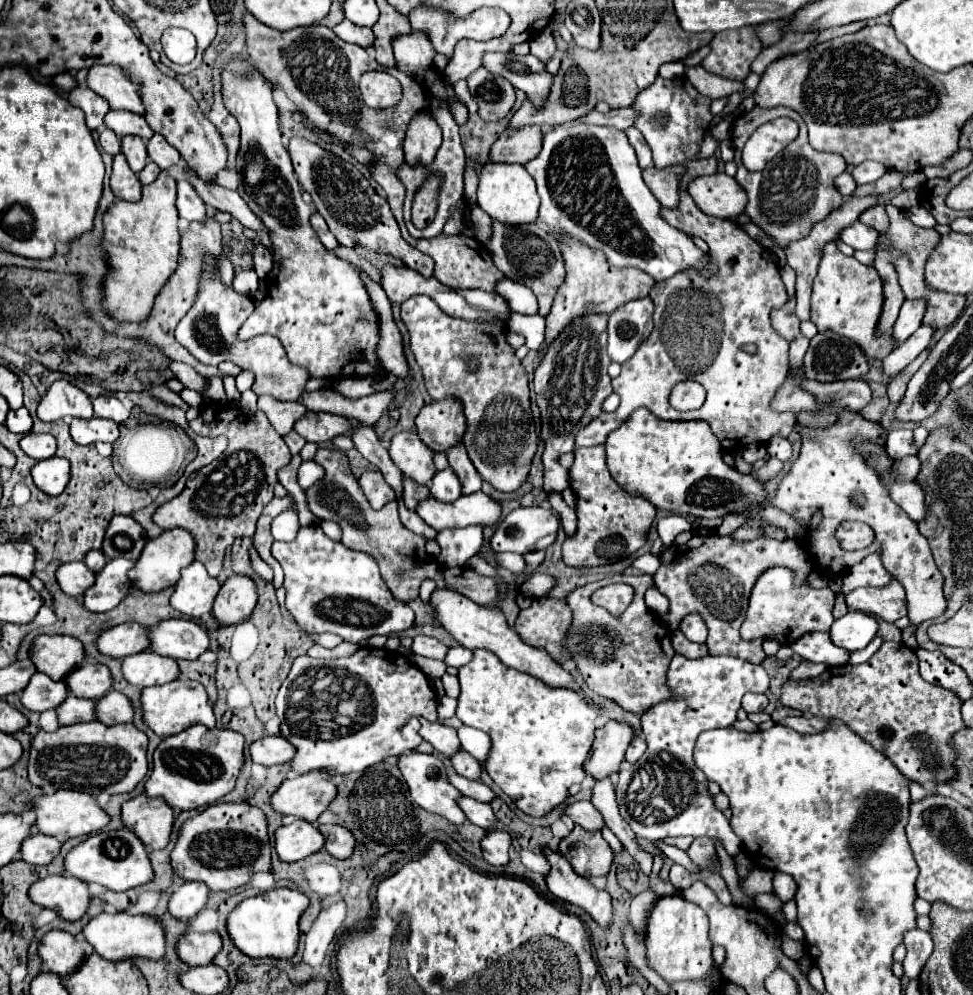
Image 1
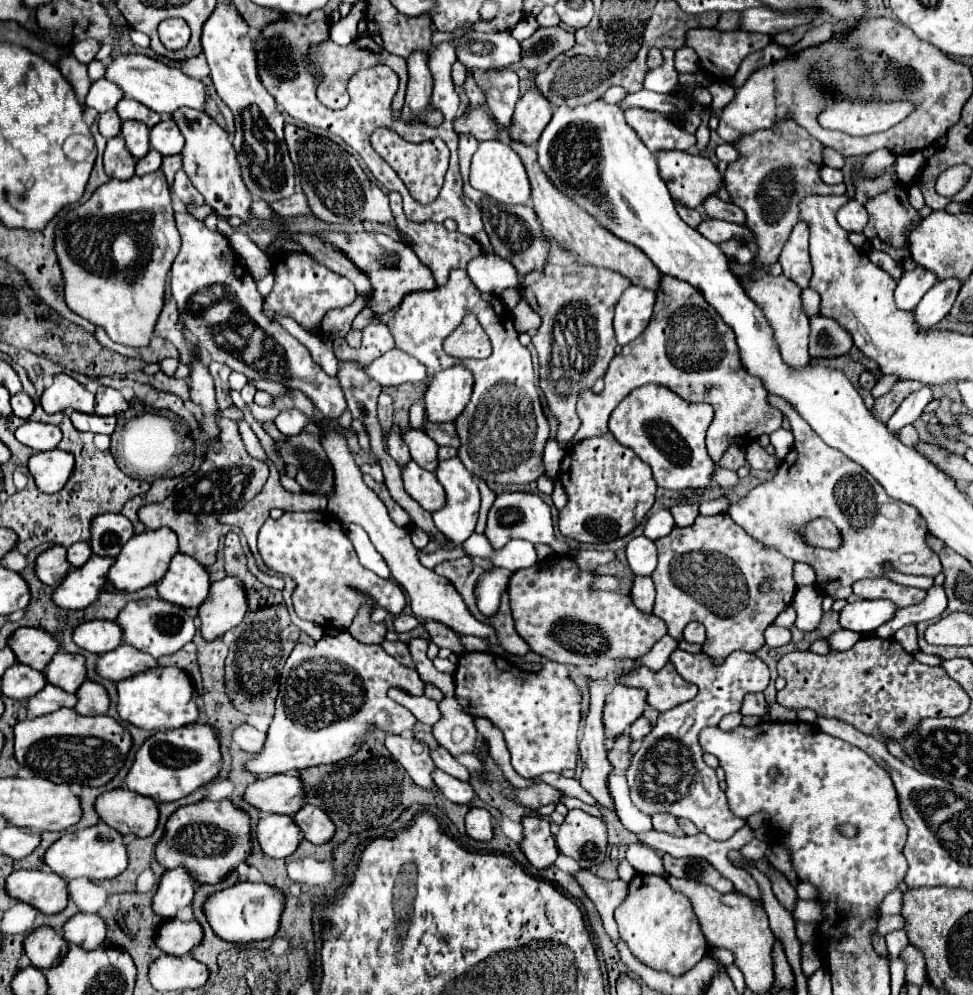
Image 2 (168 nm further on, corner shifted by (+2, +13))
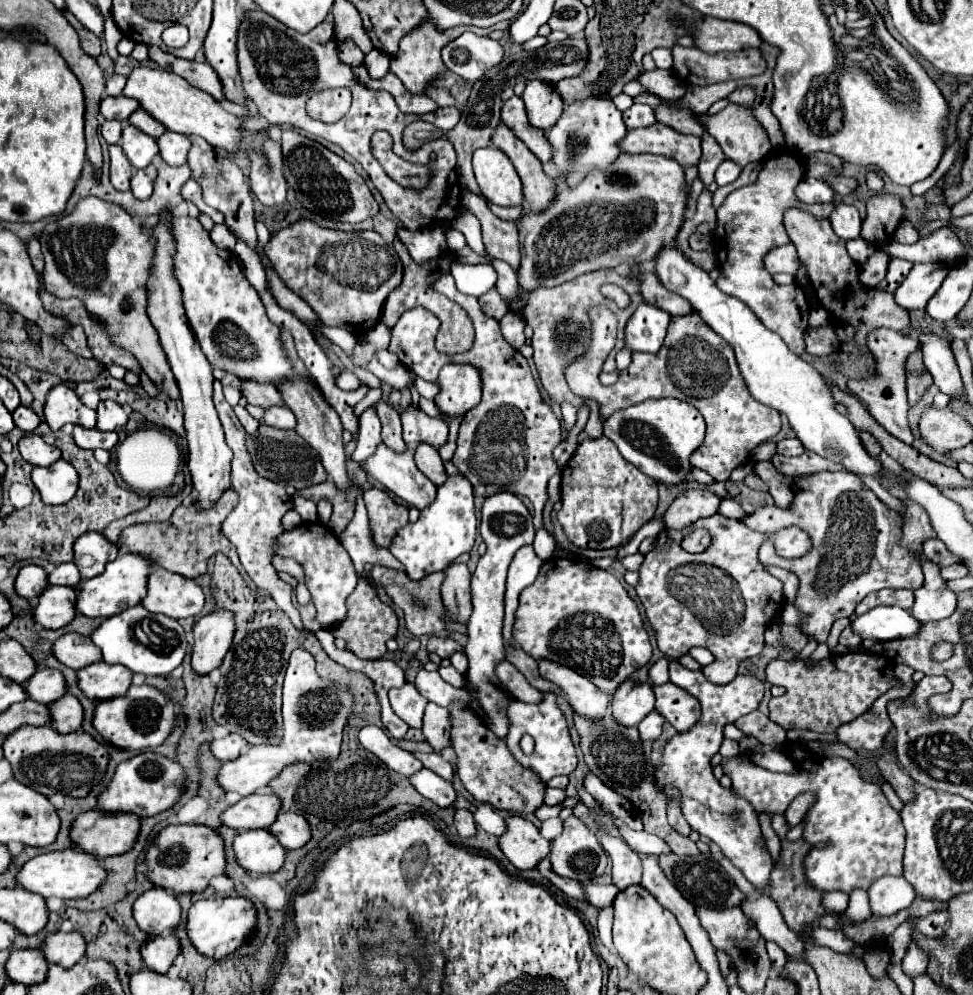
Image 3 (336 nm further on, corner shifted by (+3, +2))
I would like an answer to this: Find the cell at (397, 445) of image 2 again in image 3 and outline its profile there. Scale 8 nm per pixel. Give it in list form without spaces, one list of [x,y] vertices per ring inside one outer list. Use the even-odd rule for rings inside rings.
[[[377,401],[373,405],[373,409],[377,411],[379,419],[381,419],[381,425],[383,425],[383,431],[381,431],[381,439],[383,443],[393,449],[393,451],[405,451],[407,445],[401,437],[401,419],[399,419],[399,411],[387,403],[387,401]]]

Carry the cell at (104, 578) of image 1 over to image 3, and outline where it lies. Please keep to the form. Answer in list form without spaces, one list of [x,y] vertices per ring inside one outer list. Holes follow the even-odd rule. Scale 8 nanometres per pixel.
[[[73,587],[45,589],[39,595],[31,617],[35,617],[35,623],[43,625],[45,629],[59,629],[69,625],[75,617],[75,593],[77,591]]]

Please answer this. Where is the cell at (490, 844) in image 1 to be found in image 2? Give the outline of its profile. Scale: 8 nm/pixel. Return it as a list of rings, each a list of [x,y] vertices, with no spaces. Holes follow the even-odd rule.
[[[472,808],[466,814],[466,832],[478,842],[490,842],[494,838],[492,816],[484,808]]]

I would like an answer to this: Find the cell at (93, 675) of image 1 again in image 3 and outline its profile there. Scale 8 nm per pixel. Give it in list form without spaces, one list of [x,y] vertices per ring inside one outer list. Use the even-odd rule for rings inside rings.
[[[37,669],[23,689],[27,691],[29,699],[47,705],[65,695],[65,679],[57,669]]]

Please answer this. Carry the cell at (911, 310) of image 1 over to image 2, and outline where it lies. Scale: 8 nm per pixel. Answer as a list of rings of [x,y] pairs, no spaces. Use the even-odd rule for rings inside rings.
[[[916,268],[912,272],[904,272],[896,286],[896,306],[904,312],[912,312],[924,294],[936,284],[936,276],[926,268]]]

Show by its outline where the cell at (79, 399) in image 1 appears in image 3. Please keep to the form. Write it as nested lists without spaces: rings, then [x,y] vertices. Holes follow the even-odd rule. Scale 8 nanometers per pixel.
[[[61,383],[61,385],[55,385],[55,389],[51,389],[51,393],[47,395],[45,421],[51,427],[51,431],[59,431],[65,423],[93,429],[95,411],[85,407],[69,385]]]

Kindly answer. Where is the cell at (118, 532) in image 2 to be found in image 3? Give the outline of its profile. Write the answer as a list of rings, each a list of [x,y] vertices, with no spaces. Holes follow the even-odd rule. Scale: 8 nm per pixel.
[[[85,533],[75,541],[73,545],[75,559],[73,563],[77,565],[81,579],[91,579],[103,573],[105,565],[113,561],[119,553],[115,543],[109,543],[101,533]]]

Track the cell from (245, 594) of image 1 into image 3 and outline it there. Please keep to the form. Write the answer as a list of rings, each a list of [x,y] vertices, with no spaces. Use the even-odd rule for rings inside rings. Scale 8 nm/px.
[[[213,611],[201,617],[195,627],[195,645],[191,651],[193,671],[201,675],[209,675],[217,669],[231,645],[235,633],[235,621],[229,611]]]

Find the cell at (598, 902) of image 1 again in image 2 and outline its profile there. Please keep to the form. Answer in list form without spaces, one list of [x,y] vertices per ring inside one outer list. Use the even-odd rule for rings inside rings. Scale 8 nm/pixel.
[[[528,816],[522,820],[524,826],[524,840],[522,852],[526,854],[528,862],[538,870],[550,868],[558,858],[558,846],[550,832],[550,824],[542,816]]]

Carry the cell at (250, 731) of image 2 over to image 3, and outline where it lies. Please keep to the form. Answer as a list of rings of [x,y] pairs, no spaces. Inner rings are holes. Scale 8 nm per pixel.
[[[231,733],[223,739],[211,741],[211,753],[219,761],[233,761],[235,757],[239,757],[239,753],[245,753],[247,749],[249,749],[247,741],[243,737],[239,737],[237,733]]]

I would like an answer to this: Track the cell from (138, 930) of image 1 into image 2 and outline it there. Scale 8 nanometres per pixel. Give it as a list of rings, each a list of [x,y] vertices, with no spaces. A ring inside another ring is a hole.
[[[78,912],[72,916],[64,928],[64,938],[68,942],[74,942],[86,950],[94,950],[106,942],[106,922],[98,914],[88,914],[88,912]]]

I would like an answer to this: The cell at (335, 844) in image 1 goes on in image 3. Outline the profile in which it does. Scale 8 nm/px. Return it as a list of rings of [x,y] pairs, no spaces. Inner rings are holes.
[[[281,811],[279,817],[269,825],[269,831],[285,849],[299,849],[311,839],[309,823],[297,813]]]

